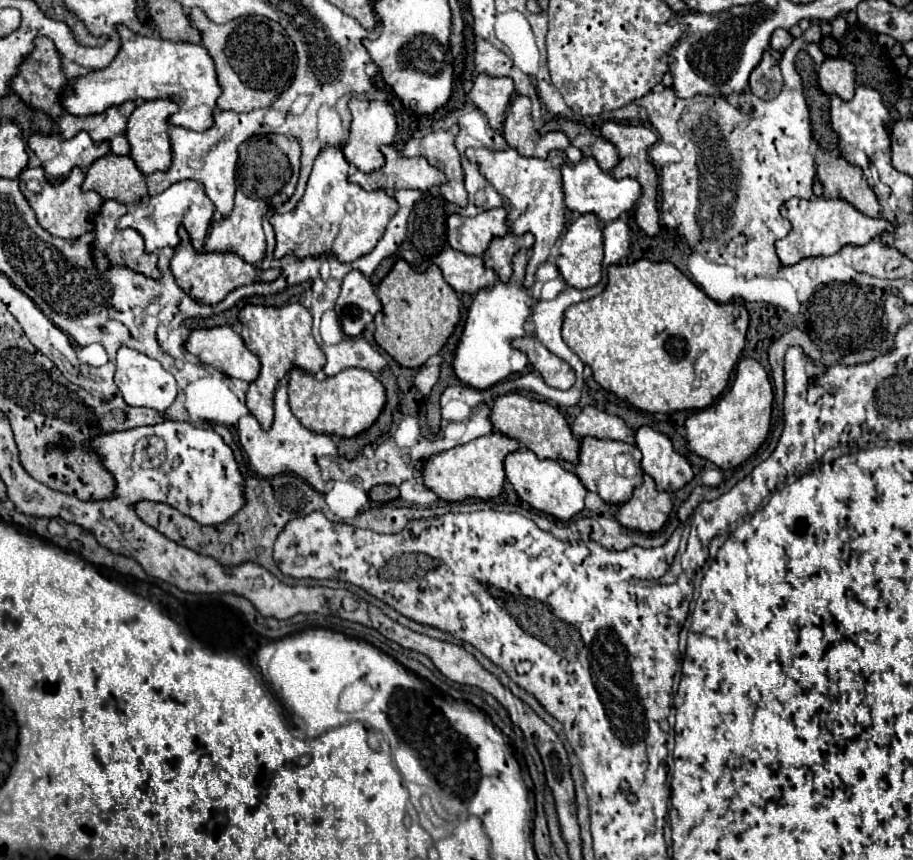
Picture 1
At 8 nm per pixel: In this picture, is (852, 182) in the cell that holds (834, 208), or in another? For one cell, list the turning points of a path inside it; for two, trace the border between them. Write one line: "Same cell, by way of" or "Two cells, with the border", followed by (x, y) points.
Two cells, with the border (823, 196), (830, 199), (845, 199), (848, 203), (854, 205), (858, 211), (864, 213), (864, 215), (883, 218)

